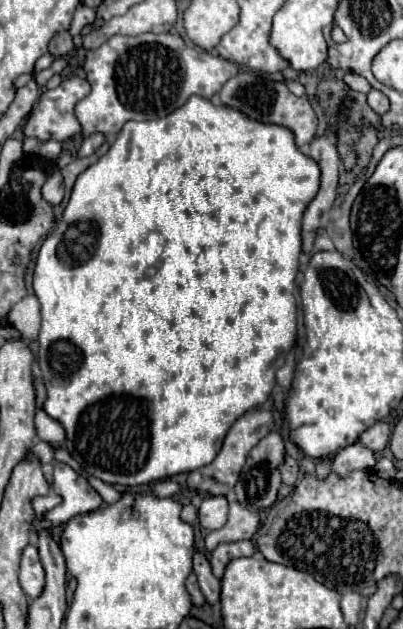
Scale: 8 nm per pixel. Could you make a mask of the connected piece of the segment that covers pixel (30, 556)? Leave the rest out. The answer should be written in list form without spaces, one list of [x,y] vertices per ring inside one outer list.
[[[28,544],[22,552],[22,562],[20,562],[20,586],[22,590],[30,596],[36,598],[40,596],[44,588],[44,568],[38,558],[38,550],[34,544]]]

